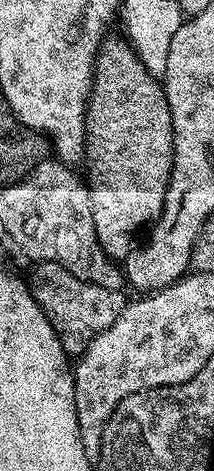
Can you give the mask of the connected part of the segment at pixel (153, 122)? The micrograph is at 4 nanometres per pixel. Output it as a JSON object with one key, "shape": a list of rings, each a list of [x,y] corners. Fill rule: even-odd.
{"shape":[[[124,37],[106,38],[99,50],[93,65],[93,84],[89,90],[89,103],[85,107],[85,154],[83,156],[84,166],[89,166],[89,179],[87,175],[87,186],[89,189],[89,205],[93,208],[93,224],[97,234],[97,244],[105,250],[106,255],[114,261],[123,261],[134,250],[133,234],[140,227],[148,228],[150,224],[161,216],[161,210],[165,204],[165,191],[169,187],[169,178],[173,172],[173,126],[171,125],[171,109],[167,105],[164,86],[159,82],[158,76],[152,75],[149,70],[138,61],[133,52],[133,46]]]}

